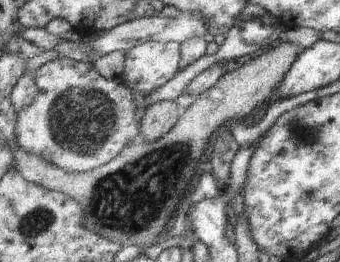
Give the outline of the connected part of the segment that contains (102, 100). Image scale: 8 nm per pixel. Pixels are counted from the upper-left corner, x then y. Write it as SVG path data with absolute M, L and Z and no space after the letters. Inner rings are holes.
M62 57L42 64L29 74L35 79L39 92L28 107L18 112L16 139L23 150L48 160L64 171L82 173L110 163L139 139L142 123L137 121L137 105L133 93L121 78L108 79L99 73L94 63Z

